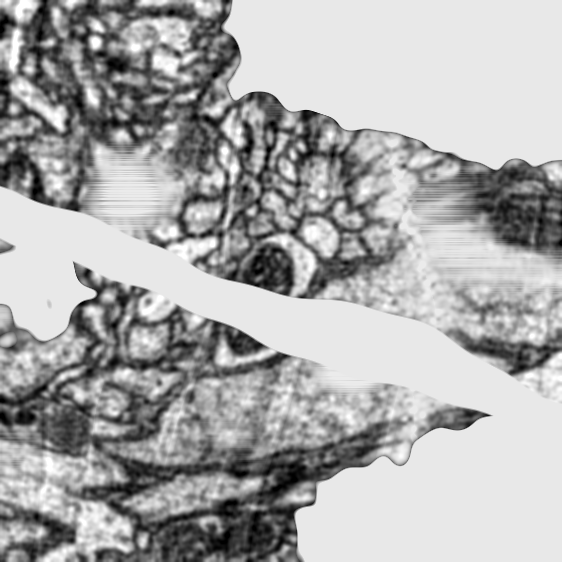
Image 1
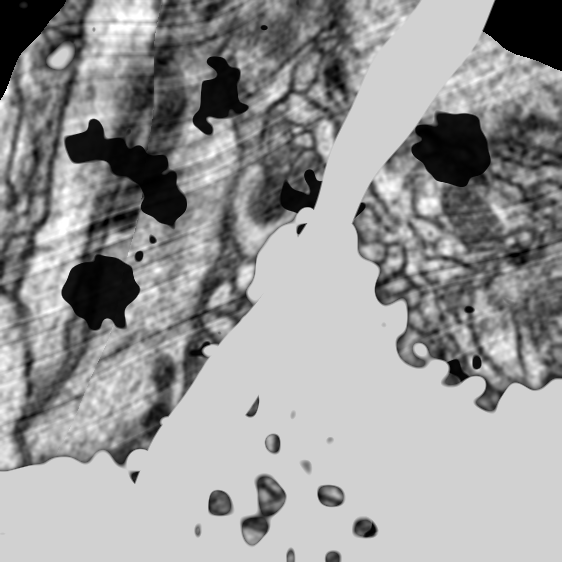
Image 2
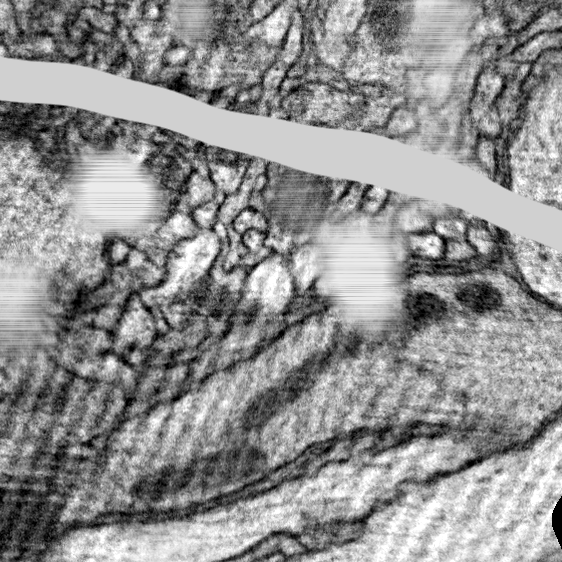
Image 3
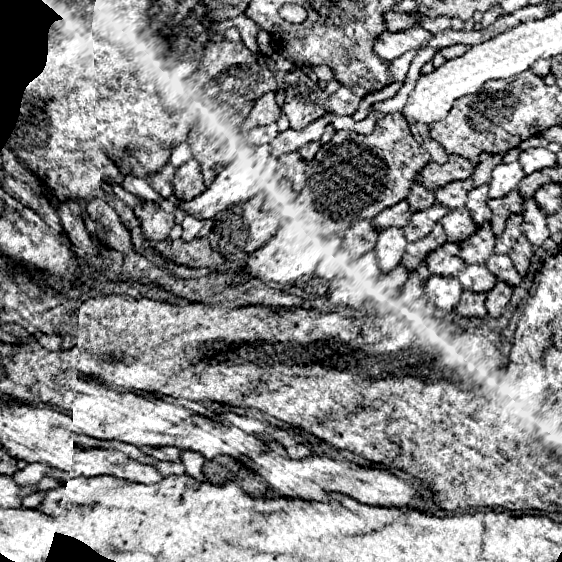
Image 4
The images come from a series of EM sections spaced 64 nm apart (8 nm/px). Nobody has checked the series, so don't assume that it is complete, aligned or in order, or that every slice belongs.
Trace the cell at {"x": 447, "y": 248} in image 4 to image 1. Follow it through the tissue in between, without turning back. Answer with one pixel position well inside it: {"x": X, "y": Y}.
{"x": 423, "y": 159}

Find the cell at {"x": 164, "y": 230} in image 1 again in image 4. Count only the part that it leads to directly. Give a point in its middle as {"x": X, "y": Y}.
{"x": 161, "y": 183}

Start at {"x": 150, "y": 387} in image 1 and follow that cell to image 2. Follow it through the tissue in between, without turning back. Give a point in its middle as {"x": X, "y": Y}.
{"x": 275, "y": 90}

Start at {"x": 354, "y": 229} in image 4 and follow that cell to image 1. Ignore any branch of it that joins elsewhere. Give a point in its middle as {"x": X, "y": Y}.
{"x": 350, "y": 219}

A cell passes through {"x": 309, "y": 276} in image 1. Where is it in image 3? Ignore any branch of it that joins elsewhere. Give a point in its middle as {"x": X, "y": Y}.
{"x": 267, "y": 291}

